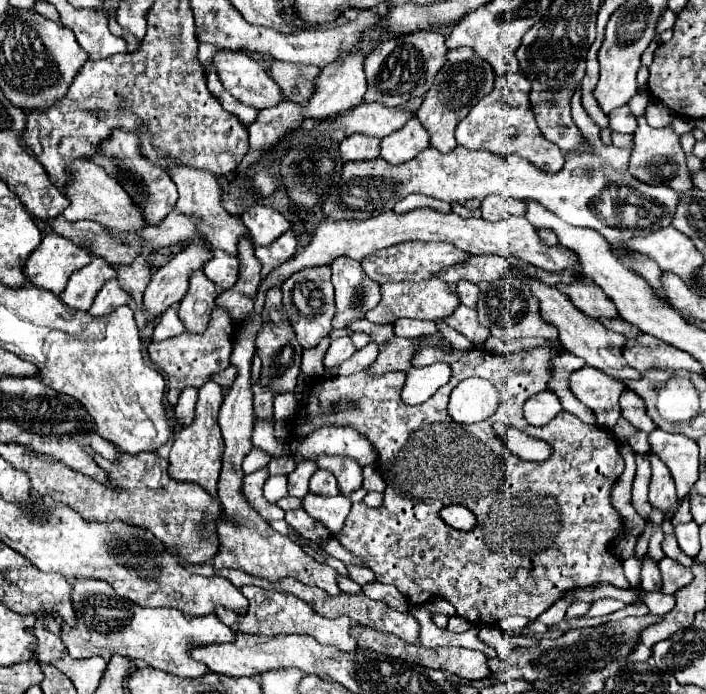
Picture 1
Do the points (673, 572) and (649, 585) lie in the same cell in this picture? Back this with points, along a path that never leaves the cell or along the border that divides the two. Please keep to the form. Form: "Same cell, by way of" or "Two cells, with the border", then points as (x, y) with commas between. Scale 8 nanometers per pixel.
Two cells, with the border (658, 563), (658, 567), (662, 577), (662, 591)

